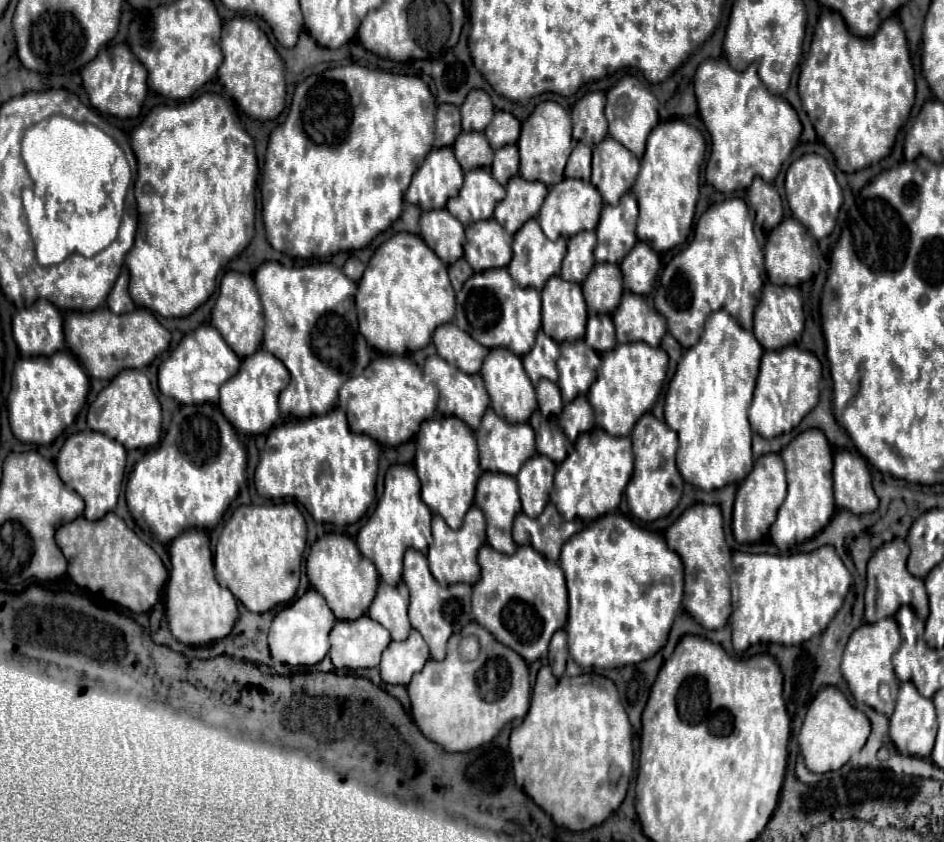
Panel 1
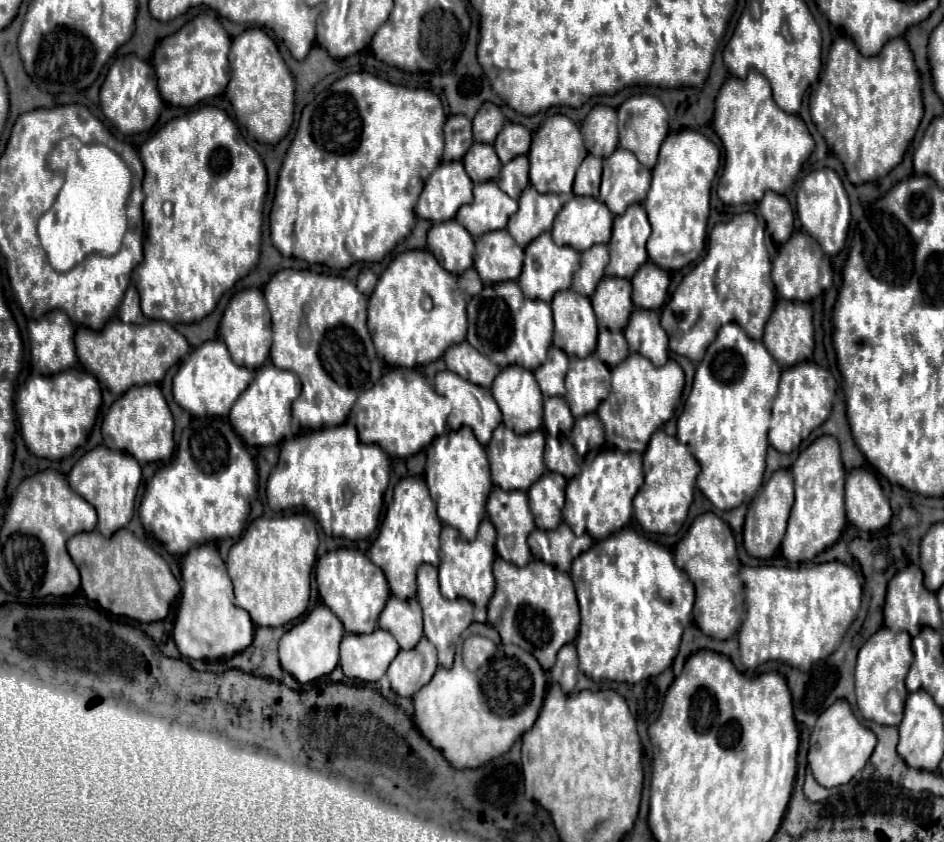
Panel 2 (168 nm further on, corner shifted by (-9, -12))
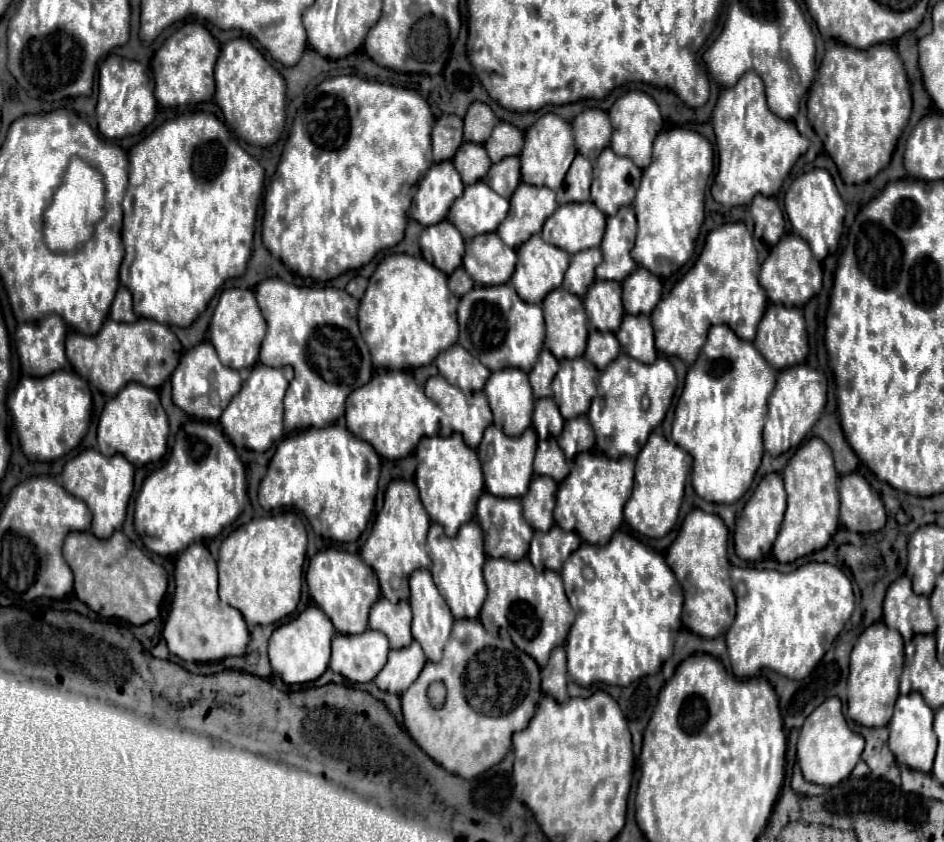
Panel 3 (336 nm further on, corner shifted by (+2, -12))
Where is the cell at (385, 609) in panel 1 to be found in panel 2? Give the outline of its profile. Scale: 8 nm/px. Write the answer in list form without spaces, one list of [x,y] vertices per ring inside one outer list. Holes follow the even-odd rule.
[[[390,597],[384,611],[380,613],[380,627],[390,631],[394,635],[394,639],[400,643],[402,649],[412,649],[420,637],[422,637],[422,611],[420,611],[420,605],[416,599],[408,599],[408,601],[402,601],[398,597]]]

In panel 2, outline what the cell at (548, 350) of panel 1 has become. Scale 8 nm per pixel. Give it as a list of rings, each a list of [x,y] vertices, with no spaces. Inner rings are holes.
[[[558,347],[548,349],[548,359],[534,371],[534,377],[544,397],[564,395],[564,375],[568,371],[568,357]]]

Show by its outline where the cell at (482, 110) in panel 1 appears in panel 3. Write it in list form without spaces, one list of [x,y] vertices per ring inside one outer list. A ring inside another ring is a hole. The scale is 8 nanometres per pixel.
[[[475,101],[471,103],[467,115],[465,115],[465,141],[473,143],[485,143],[489,139],[493,127],[499,123],[495,113],[491,111],[489,105]]]

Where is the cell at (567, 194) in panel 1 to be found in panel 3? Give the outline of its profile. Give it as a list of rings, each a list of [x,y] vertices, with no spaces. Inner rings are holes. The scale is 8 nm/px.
[[[591,201],[567,203],[557,207],[557,211],[545,221],[541,237],[575,255],[577,251],[601,245],[605,221],[605,213],[597,211]]]

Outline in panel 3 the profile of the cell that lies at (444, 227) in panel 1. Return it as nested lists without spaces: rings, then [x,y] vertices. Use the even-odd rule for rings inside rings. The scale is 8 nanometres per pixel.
[[[449,221],[427,227],[419,237],[419,247],[423,259],[427,259],[431,265],[447,275],[461,267],[461,257],[465,251],[463,237]]]

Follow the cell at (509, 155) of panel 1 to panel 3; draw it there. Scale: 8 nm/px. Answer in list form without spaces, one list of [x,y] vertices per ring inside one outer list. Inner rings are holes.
[[[505,157],[501,163],[491,165],[485,181],[501,197],[509,199],[513,195],[513,191],[517,189],[519,181],[521,181],[521,177],[519,177],[519,157]]]

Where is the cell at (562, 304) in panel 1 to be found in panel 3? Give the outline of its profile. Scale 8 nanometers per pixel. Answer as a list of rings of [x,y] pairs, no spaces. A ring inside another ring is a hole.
[[[551,291],[541,307],[547,325],[545,347],[557,359],[575,359],[585,353],[587,347],[587,315],[583,301],[565,291]]]

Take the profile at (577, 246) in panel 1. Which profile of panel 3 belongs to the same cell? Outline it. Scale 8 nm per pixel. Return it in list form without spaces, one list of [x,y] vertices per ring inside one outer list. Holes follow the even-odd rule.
[[[585,249],[571,257],[571,265],[565,271],[565,283],[563,289],[567,289],[573,295],[583,297],[587,287],[595,281],[595,267],[601,263],[601,251],[599,249]]]

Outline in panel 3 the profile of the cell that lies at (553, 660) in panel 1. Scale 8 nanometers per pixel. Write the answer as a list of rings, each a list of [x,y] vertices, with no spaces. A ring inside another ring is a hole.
[[[557,647],[551,653],[549,663],[541,669],[541,689],[545,695],[555,697],[559,703],[567,701],[567,659],[565,649]]]

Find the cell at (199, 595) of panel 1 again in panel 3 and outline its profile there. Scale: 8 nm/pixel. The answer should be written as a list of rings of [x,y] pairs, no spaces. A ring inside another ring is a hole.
[[[203,543],[189,545],[175,565],[175,597],[165,621],[163,637],[171,655],[183,661],[221,661],[233,655],[245,655],[249,643],[247,623],[235,607],[223,603],[217,595],[217,565]]]

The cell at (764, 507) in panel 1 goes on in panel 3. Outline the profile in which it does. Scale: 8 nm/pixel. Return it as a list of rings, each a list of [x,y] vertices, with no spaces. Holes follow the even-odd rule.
[[[769,473],[763,477],[763,481],[753,491],[751,499],[745,503],[745,509],[741,517],[737,519],[735,527],[735,553],[745,561],[757,561],[763,555],[767,555],[773,547],[773,541],[777,537],[777,531],[781,529],[781,519],[785,515],[785,489],[783,479],[779,473]]]

